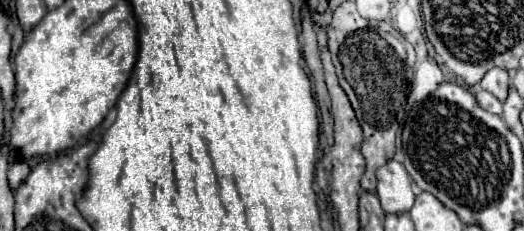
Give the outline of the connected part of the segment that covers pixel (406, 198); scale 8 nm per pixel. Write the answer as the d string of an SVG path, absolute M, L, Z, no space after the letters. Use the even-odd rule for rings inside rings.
M397 160L387 162L377 170L377 196L385 212L409 212L415 200L411 190L411 176Z

